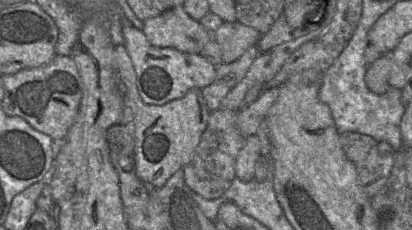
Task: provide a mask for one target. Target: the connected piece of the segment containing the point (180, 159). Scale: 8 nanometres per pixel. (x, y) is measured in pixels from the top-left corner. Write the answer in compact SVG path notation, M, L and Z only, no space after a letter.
M124 45L115 46L114 61L123 91L124 106L129 107L134 115L136 175L150 188L161 187L176 171L192 160L207 127L211 110L199 88L194 88L182 98L163 105L144 103L138 92L133 62Z

